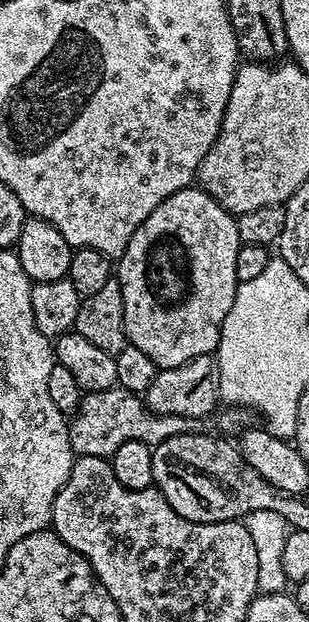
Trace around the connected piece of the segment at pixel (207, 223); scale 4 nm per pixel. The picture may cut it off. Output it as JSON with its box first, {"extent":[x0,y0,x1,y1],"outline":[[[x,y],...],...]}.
{"extent":[115,188,242,370],"outline":[[[190,188],[167,196],[167,200],[139,224],[135,236],[131,236],[131,244],[127,244],[115,266],[115,280],[123,292],[123,324],[128,345],[151,356],[162,370],[179,368],[179,364],[213,354],[219,344],[223,320],[227,320],[231,304],[235,304],[238,284],[235,264],[242,244],[236,217],[205,190]]]}

